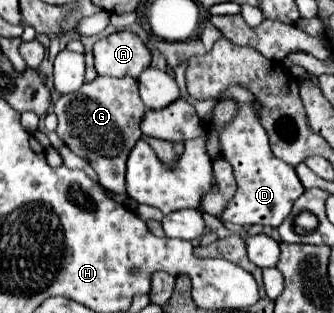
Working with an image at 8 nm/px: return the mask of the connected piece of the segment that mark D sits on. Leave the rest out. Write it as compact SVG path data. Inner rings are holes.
M233 86L225 92L223 98L235 98L241 104L241 112L229 126L221 130L221 136L219 136L223 158L231 162L233 174L237 180L237 192L229 202L227 210L219 218L221 222L233 222L243 226L251 226L251 224L279 226L285 220L285 216L291 212L293 202L303 194L305 188L297 178L295 168L273 156L267 132L251 108L251 102L255 100L251 92L245 88Z

